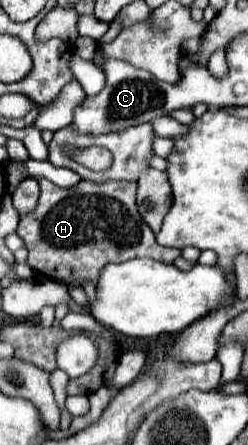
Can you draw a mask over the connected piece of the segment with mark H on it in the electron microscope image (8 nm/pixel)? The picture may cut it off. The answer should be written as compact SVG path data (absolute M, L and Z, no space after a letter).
M38 178L38 184L38 206L32 214L20 218L18 236L28 248L28 266L40 276L66 284L82 284L84 280L96 284L96 276L110 262L154 258L172 264L180 256L180 250L160 246L138 214L136 182L94 184L82 180L72 188L60 188L46 178Z

